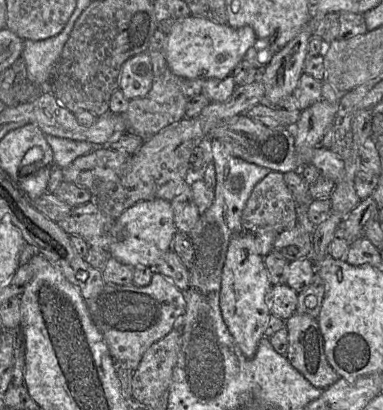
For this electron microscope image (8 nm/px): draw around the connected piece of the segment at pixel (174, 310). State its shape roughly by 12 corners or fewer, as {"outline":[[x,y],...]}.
{"outline":[[105,283],[85,302],[115,363],[133,372],[179,325],[184,292]]}

